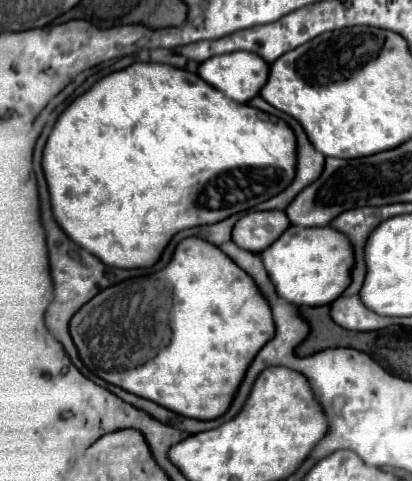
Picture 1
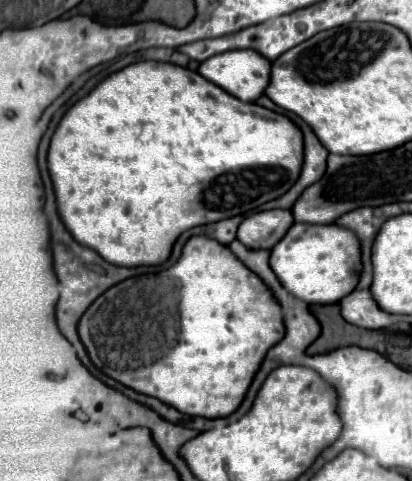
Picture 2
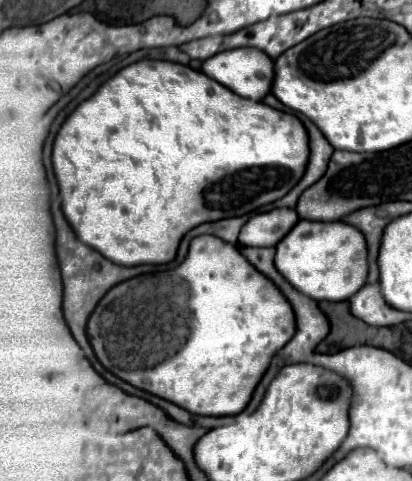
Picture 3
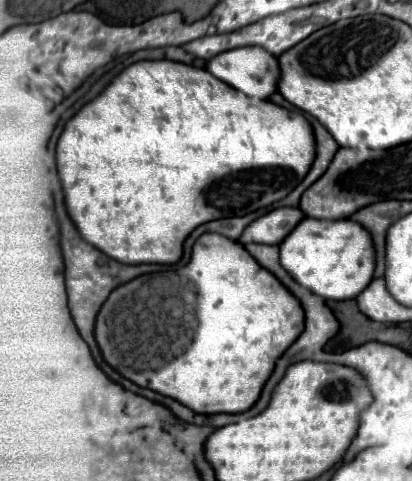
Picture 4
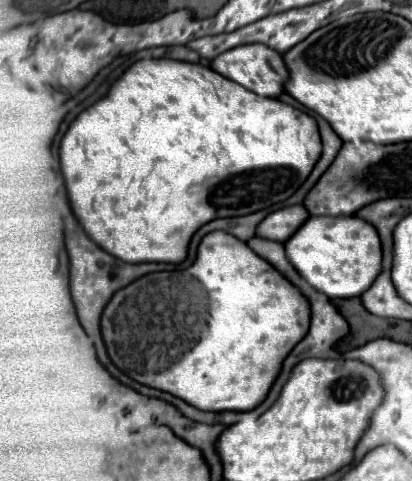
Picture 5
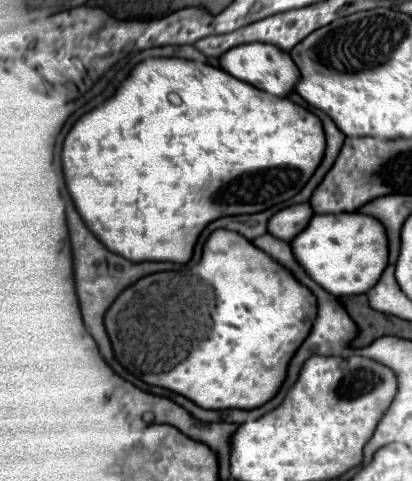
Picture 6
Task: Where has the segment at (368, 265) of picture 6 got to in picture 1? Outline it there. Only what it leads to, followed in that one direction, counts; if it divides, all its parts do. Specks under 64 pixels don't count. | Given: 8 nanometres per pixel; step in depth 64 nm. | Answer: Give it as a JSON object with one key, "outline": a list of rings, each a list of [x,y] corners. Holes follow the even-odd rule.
{"outline":[[[290,226],[284,236],[280,236],[272,248],[266,248],[264,252],[260,252],[264,266],[278,290],[278,294],[282,298],[286,298],[288,302],[300,304],[300,306],[322,306],[322,304],[332,304],[352,282],[350,272],[354,266],[354,250],[352,250],[352,242],[342,236],[342,232],[336,232],[330,226],[324,228],[296,228]]]}

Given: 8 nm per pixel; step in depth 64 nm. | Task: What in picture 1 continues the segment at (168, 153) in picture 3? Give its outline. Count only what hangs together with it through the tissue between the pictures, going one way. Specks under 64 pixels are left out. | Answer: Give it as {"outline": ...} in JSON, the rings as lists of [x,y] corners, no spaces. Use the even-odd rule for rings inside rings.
{"outline":[[[136,62],[120,72],[112,72],[104,76],[100,82],[96,82],[86,94],[76,98],[58,118],[54,124],[54,130],[46,142],[44,156],[42,156],[42,168],[48,180],[50,198],[52,198],[52,212],[56,222],[62,226],[62,230],[84,250],[100,256],[100,260],[108,266],[116,268],[142,268],[142,266],[154,266],[162,252],[166,250],[172,236],[184,228],[202,226],[202,224],[214,224],[220,222],[232,214],[242,214],[258,204],[270,200],[272,196],[286,190],[294,176],[296,176],[296,136],[292,128],[282,120],[274,118],[270,114],[260,112],[258,108],[252,108],[248,104],[238,104],[224,96],[220,90],[212,88],[208,82],[204,82],[198,74],[170,66],[170,64],[154,64],[154,62]]]}

